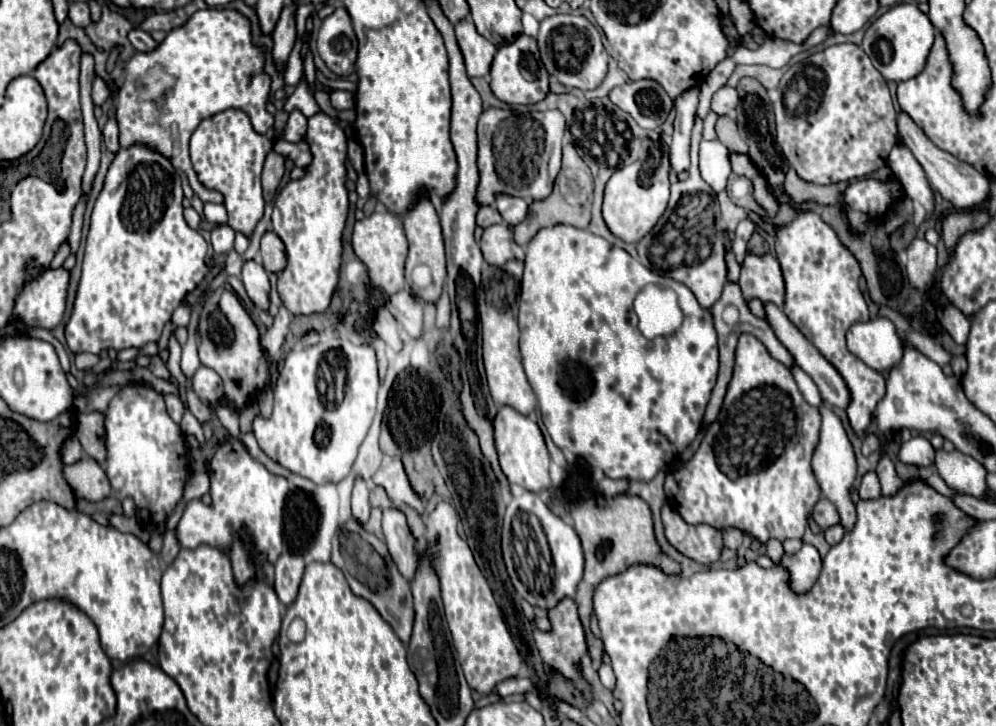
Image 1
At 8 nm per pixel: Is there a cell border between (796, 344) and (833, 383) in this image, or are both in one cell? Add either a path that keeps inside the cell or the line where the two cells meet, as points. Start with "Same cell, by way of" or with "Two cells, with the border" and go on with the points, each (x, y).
Same cell, by way of (814, 364)

